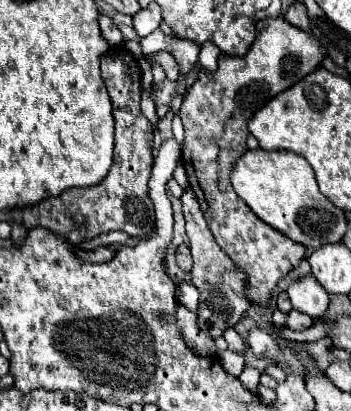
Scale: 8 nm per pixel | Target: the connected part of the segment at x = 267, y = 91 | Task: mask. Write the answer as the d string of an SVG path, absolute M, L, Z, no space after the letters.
M279 17L263 19L257 23L257 37L247 55L231 57L221 53L217 71L201 69L181 103L179 115L185 127L183 165L187 169L189 185L195 189L215 241L233 257L235 267L243 269L247 299L261 315L273 313L273 289L293 267L299 265L307 249L259 221L259 217L239 201L239 195L230 182L230 173L235 161L247 151L249 119L277 93L309 75L323 57L325 51L313 35L295 29Z

